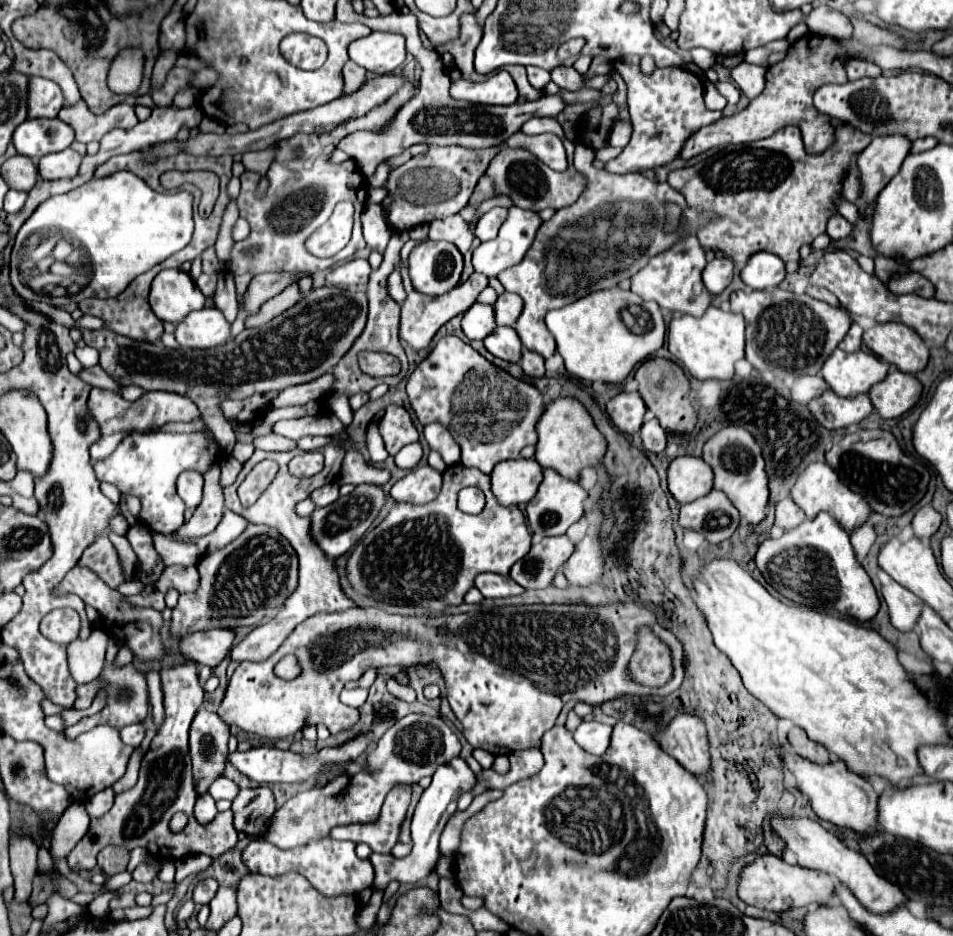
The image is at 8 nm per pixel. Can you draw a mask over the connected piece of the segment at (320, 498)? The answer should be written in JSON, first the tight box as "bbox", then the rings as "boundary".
{"bbox":[311,482,339,508],"boundary":[[[337,482],[327,484],[327,486],[319,488],[319,490],[315,490],[315,492],[311,494],[311,498],[313,498],[313,502],[317,504],[317,508],[329,506],[331,502],[335,502],[335,500],[339,498],[339,484],[337,484]]]}

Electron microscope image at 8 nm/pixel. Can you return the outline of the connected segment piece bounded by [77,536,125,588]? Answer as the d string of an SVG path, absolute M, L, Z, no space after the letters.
M107 536L97 538L91 546L87 546L87 550L83 552L83 556L77 562L79 566L87 566L93 572L97 572L97 576L107 582L111 588L117 588L125 578L119 566L119 556L117 550L113 548L113 544L109 542Z

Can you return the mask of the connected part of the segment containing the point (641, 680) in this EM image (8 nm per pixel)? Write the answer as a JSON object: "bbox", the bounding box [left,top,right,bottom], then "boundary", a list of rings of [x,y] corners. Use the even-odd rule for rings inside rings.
{"bbox":[627,626,673,688],"boundary":[[[641,626],[637,630],[635,654],[631,656],[627,668],[633,682],[649,688],[661,688],[673,678],[673,658],[669,646],[661,644],[659,648],[659,644],[651,642],[653,636],[657,642],[657,634],[653,634],[653,630],[647,626]],[[647,638],[651,644],[647,644]]]}

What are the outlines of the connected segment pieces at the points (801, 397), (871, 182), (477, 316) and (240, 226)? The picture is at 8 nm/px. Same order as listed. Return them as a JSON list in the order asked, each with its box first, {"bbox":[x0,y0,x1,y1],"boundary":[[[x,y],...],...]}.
[{"bbox":[791,374,829,404],"boundary":[[[819,374],[817,376],[799,376],[791,390],[791,398],[799,404],[807,404],[807,402],[811,402],[811,398],[817,398],[827,388],[829,388],[827,382]]]},{"bbox":[859,136,911,208],"boundary":[[[887,136],[873,138],[871,144],[859,154],[859,182],[861,182],[861,198],[865,200],[865,208],[873,204],[877,194],[887,186],[887,182],[897,174],[905,156],[909,154],[911,142],[905,136]]]},{"bbox":[463,304,495,340],"boundary":[[[473,304],[463,316],[463,332],[469,340],[485,340],[495,330],[493,306]]]},{"bbox":[232,218,250,242],"boundary":[[[239,218],[232,230],[232,238],[235,242],[244,240],[250,233],[250,227],[248,222],[243,219]]]}]

